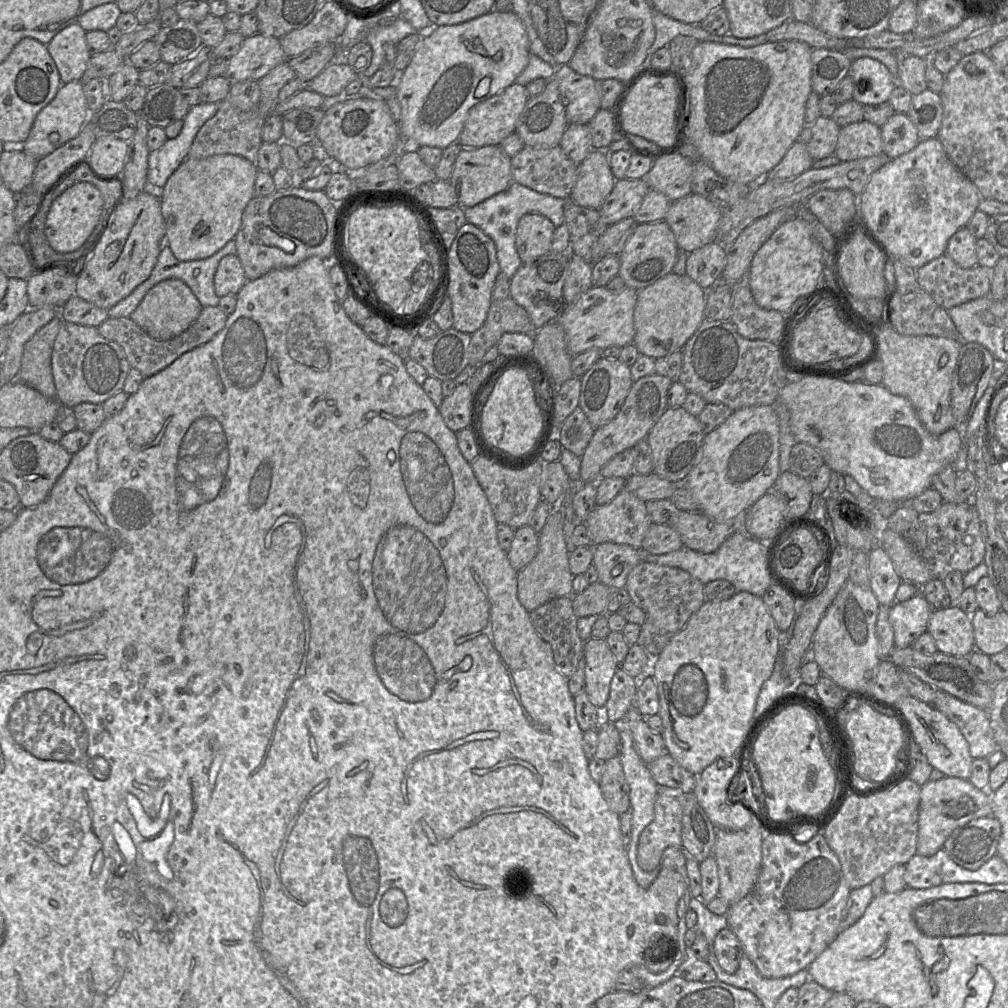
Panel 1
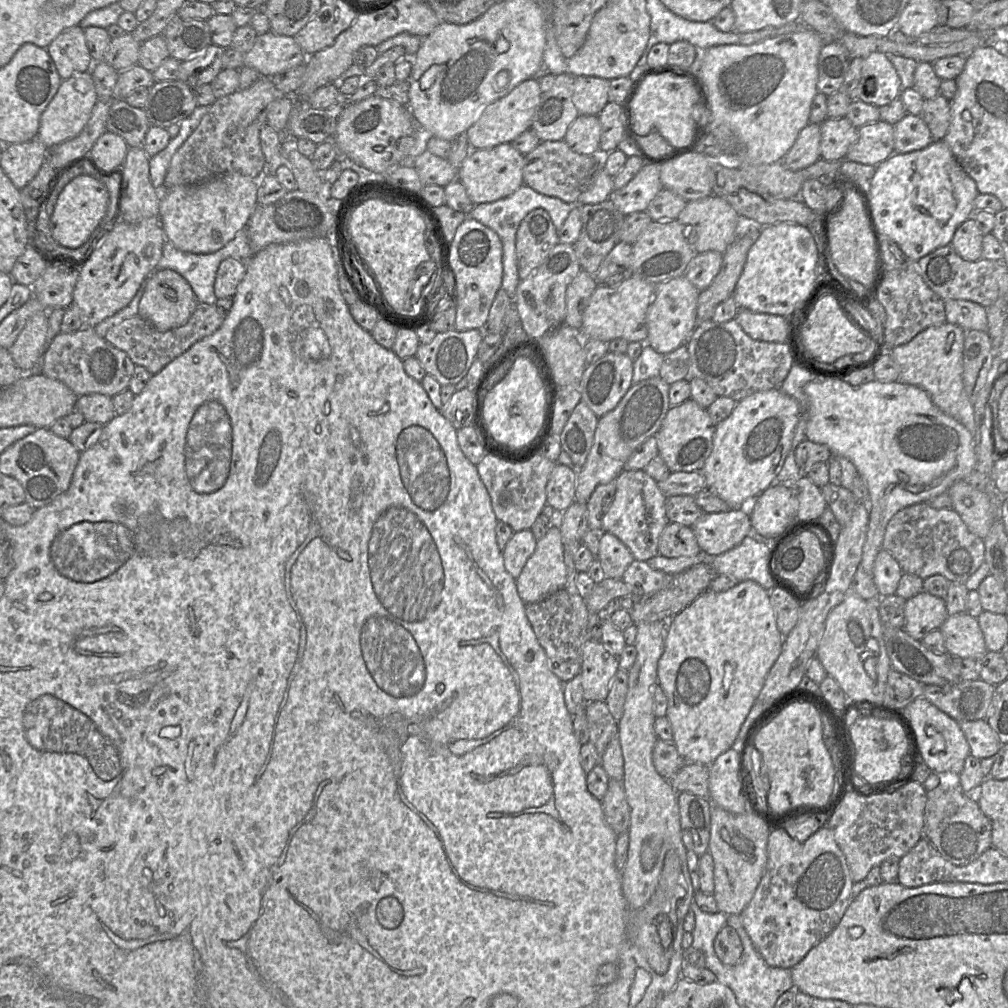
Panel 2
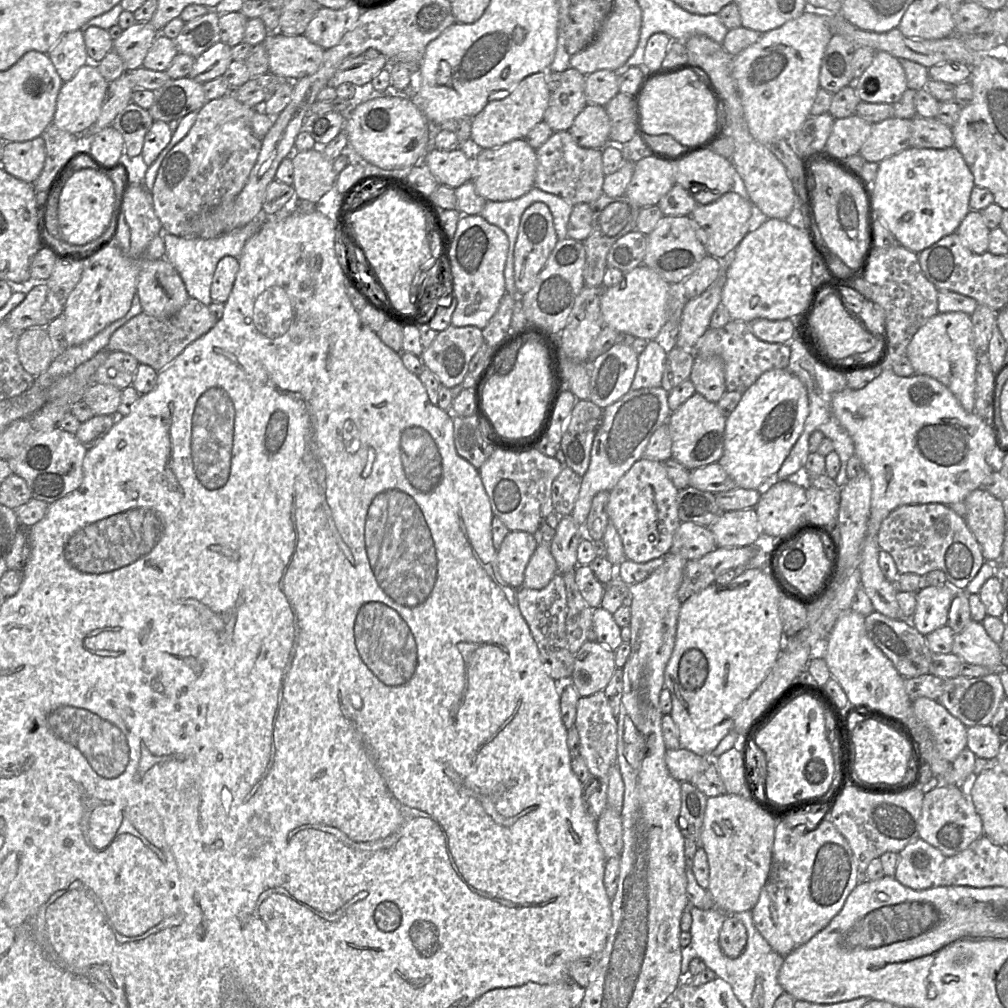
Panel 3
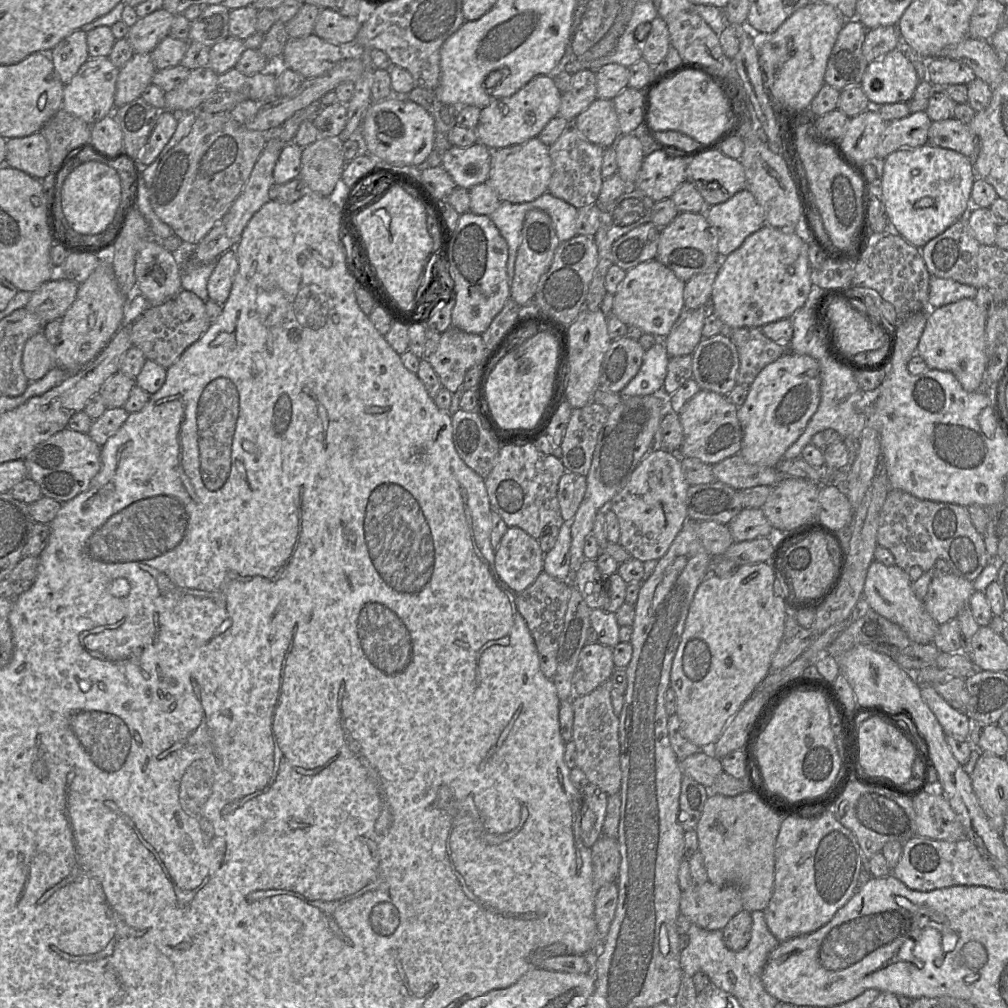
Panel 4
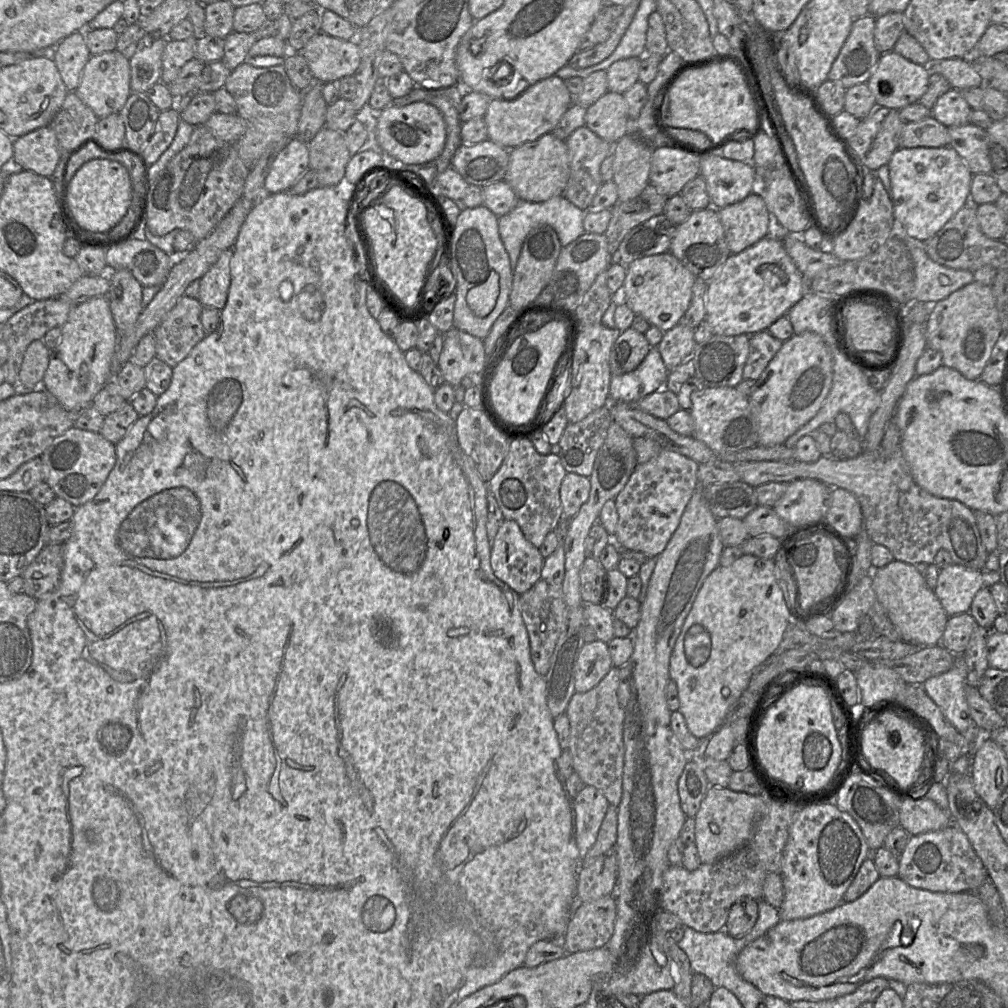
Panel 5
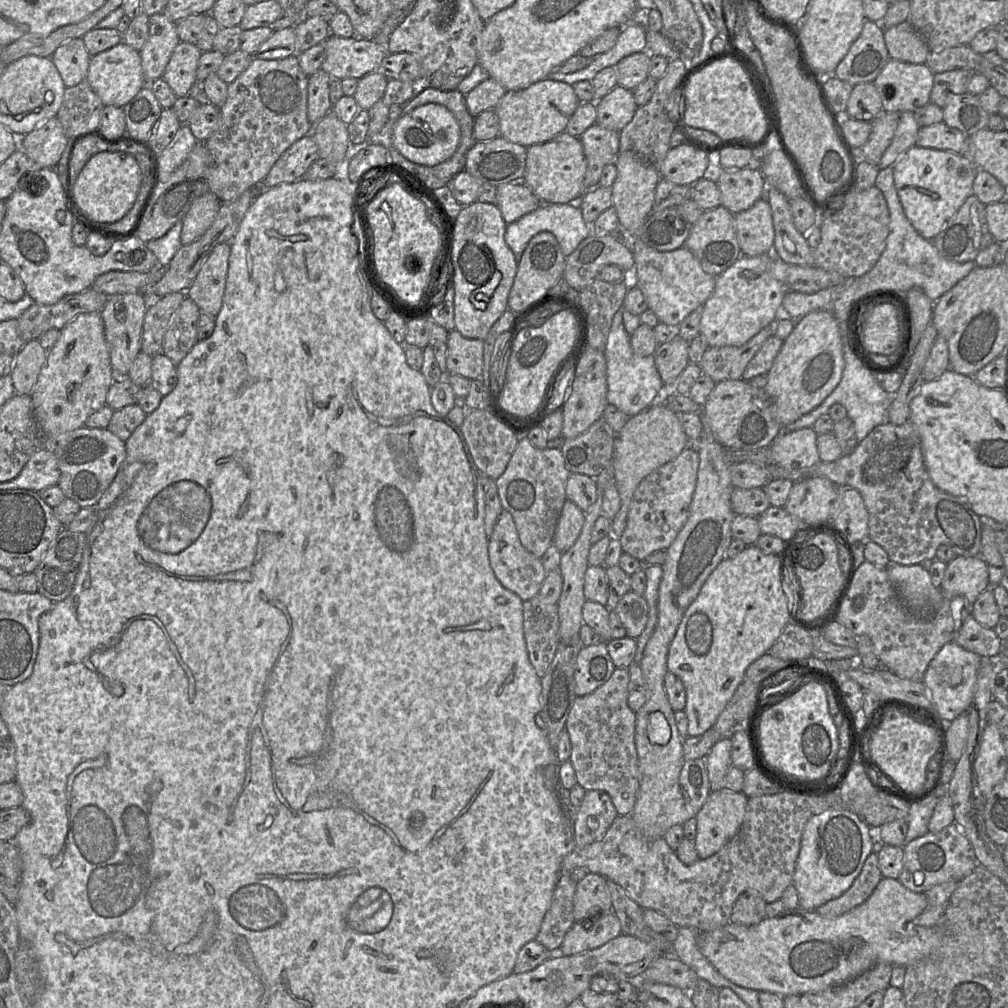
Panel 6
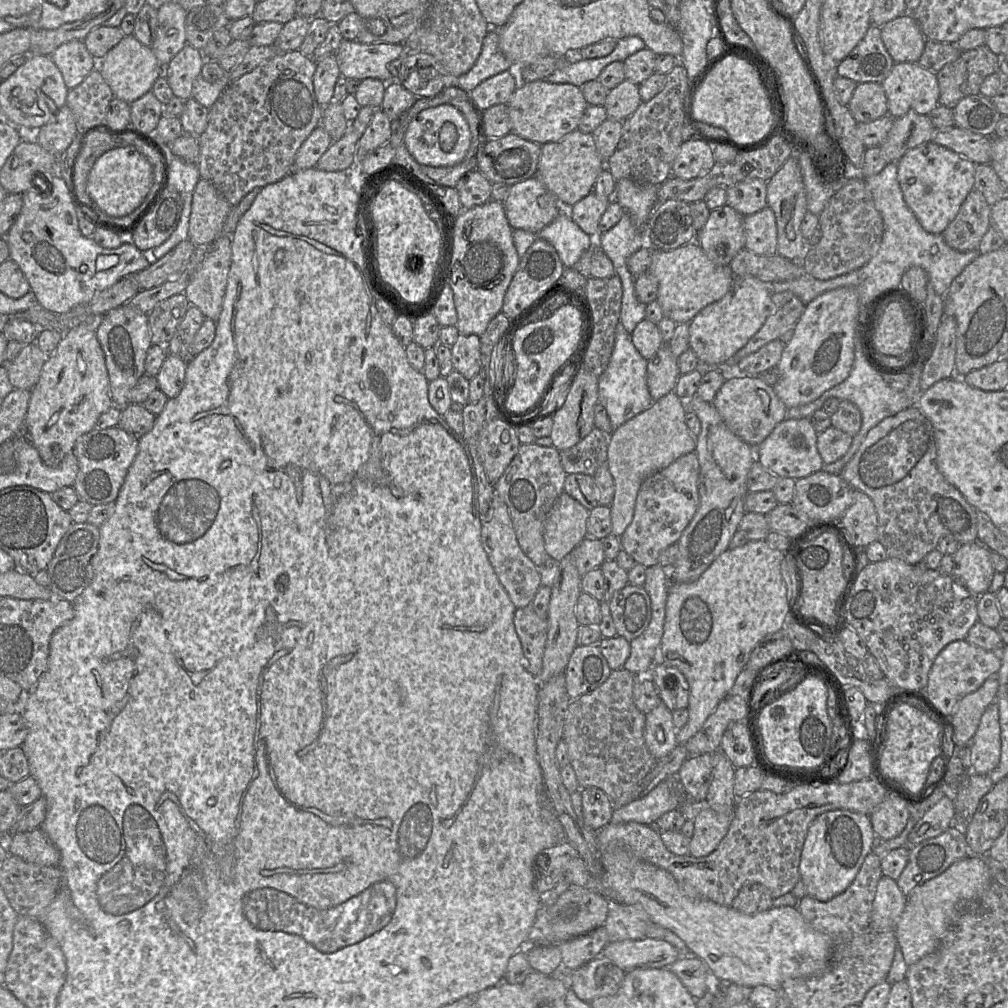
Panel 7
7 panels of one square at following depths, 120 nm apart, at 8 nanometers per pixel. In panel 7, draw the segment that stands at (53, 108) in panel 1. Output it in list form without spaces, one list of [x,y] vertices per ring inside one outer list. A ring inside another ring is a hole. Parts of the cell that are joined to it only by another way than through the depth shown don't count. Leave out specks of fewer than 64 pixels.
[[[124,35],[123,39],[110,49],[102,60],[98,61],[96,68],[111,88],[113,96],[128,104],[150,91],[156,79],[163,74],[164,69],[151,47],[143,45],[133,35]]]

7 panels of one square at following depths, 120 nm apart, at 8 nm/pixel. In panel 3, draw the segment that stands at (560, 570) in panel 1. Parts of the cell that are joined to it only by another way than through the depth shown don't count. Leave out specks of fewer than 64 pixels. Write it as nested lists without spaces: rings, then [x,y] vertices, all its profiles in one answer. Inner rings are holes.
[[[538,545],[524,572],[523,587],[542,589],[558,573],[557,563],[549,545]]]

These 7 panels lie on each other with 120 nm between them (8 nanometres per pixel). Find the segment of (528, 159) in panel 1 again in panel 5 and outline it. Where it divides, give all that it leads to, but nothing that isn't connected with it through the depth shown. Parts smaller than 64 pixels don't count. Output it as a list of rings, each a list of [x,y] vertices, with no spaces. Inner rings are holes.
[[[585,125],[577,128],[565,142],[569,153],[570,175],[562,195],[581,210],[588,211],[603,183],[600,174],[601,163],[611,154],[614,144],[603,140]]]

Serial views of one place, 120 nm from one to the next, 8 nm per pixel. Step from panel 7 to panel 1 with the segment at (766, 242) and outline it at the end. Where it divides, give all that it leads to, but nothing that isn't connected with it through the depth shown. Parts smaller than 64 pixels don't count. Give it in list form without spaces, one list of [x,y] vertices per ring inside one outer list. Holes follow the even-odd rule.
[[[691,193],[672,201],[664,220],[673,231],[679,249],[693,252],[716,240],[720,218],[719,206]]]

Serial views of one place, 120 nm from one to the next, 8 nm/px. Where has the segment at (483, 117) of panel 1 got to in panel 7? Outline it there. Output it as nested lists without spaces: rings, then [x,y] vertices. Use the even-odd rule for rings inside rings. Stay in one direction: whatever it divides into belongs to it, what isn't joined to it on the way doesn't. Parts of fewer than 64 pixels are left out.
[[[546,80],[520,83],[507,106],[511,121],[511,133],[543,145],[558,142],[578,129],[588,103],[580,87],[573,84],[554,84]]]

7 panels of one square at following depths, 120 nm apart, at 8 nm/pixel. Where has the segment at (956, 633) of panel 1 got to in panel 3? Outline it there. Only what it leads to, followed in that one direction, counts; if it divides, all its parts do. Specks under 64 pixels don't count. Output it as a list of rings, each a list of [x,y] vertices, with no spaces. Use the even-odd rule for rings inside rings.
[[[972,620],[962,632],[955,634],[952,653],[963,662],[989,668],[1004,668],[1000,645],[990,638],[981,622]]]

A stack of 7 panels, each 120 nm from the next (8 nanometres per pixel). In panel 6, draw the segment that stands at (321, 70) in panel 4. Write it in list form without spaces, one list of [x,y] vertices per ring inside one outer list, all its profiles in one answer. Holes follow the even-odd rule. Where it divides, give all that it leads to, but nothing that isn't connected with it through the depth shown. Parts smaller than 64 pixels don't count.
[[[330,34],[325,40],[326,58],[321,69],[331,78],[361,79],[379,70],[382,60],[390,54],[387,46],[381,46],[364,38],[343,38]]]

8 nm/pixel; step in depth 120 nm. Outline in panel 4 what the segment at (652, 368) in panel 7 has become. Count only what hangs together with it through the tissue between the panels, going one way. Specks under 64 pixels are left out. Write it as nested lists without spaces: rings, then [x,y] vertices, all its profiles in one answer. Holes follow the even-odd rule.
[[[710,303],[697,309],[685,308],[664,338],[669,357],[692,355],[699,342],[703,339],[702,328],[704,319],[710,311]]]

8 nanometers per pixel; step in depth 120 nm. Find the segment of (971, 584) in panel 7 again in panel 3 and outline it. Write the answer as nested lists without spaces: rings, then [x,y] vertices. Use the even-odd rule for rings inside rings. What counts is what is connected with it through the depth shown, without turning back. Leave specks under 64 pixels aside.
[[[924,585],[916,593],[916,608],[910,619],[912,625],[924,636],[947,625],[948,612],[956,590],[945,585]]]

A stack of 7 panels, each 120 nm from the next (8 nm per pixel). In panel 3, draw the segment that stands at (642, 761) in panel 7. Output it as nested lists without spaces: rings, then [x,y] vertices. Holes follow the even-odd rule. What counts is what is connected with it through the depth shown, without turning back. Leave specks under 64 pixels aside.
[[[604,691],[579,698],[575,727],[580,739],[579,755],[585,760],[589,772],[593,777],[606,779],[609,769],[617,763],[617,718]]]

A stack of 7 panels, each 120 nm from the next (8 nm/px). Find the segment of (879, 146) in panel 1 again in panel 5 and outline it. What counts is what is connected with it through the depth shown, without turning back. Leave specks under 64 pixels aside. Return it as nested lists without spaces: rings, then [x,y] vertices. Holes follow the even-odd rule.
[[[931,115],[918,122],[904,122],[899,137],[899,148],[944,147],[948,144],[948,128]]]

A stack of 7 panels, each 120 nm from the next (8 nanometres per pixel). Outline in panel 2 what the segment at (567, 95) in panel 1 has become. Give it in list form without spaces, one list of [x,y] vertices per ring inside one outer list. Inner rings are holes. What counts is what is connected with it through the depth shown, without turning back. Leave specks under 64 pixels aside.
[[[574,77],[572,101],[579,115],[596,115],[608,101],[610,80],[594,77]]]

